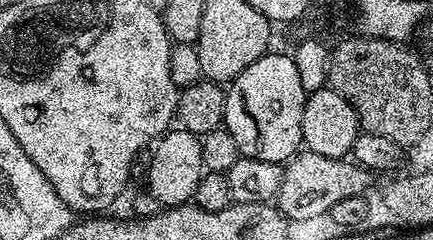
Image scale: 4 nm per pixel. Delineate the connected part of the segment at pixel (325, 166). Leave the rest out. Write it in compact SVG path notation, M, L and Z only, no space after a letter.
M300 151L286 162L283 171L283 182L280 189L283 194L278 196L280 208L292 217L311 217L311 214L323 212L331 202L337 199L364 196L371 185L373 174L363 169L354 160L341 157L326 157L310 151Z

